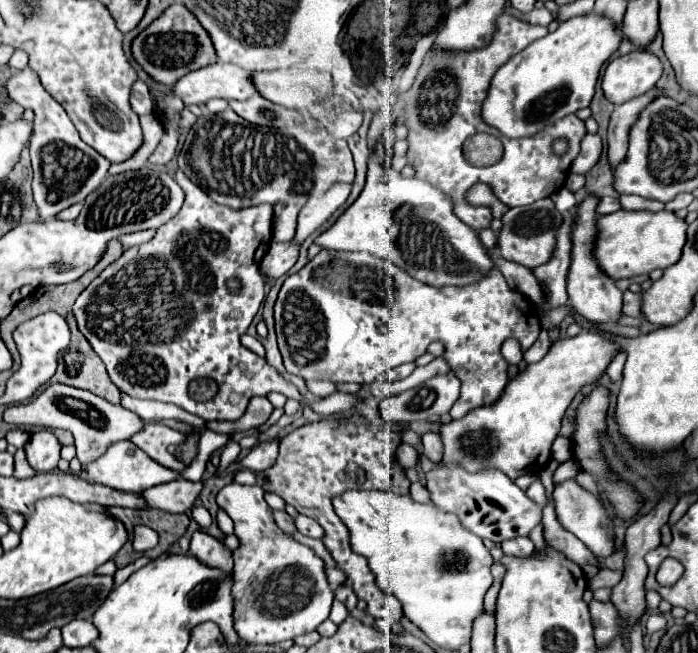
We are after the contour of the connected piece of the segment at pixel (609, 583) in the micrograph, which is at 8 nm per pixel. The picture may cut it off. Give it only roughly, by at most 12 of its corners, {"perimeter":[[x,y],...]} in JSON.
{"perimeter":[[605,570],[588,580],[589,589],[612,588],[622,578],[618,570]]}

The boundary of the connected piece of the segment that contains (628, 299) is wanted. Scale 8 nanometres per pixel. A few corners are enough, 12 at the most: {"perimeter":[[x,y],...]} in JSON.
{"perimeter":[[623,294],[623,314],[639,316],[641,294]]}

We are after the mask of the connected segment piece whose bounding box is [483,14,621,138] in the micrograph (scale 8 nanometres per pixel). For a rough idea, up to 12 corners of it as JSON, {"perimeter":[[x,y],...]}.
{"perimeter":[[561,22],[495,72],[485,124],[529,138],[587,108],[617,24]]}

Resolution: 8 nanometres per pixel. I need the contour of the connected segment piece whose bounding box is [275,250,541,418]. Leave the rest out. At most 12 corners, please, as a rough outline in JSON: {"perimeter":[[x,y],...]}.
{"perimeter":[[321,250],[283,282],[289,374],[371,384],[433,340],[449,414],[509,382],[541,322],[497,268],[467,288]]}

